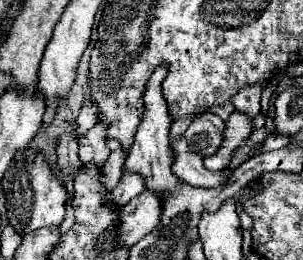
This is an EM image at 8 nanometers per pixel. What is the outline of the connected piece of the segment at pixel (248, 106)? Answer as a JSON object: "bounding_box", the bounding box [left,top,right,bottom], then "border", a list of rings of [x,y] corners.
{"bounding_box":[232,85,262,119],"border":[[[262,85],[240,89],[240,95],[236,95],[232,99],[232,103],[244,115],[250,115],[254,119],[256,115],[260,115],[260,93],[262,93]]]}

